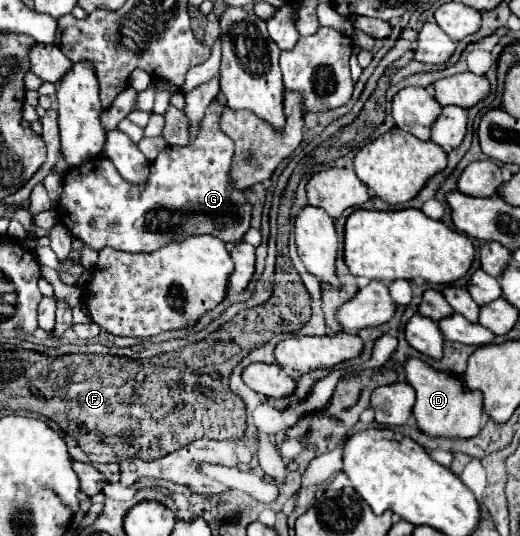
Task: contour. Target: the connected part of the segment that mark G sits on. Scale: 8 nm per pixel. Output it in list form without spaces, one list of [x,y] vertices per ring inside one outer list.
[[[217,101],[211,103],[205,109],[205,117],[199,123],[193,145],[163,149],[157,161],[151,163],[149,185],[145,185],[145,189],[133,189],[133,185],[121,181],[121,175],[107,157],[91,159],[85,165],[67,171],[63,177],[63,195],[59,201],[59,219],[63,225],[73,237],[85,241],[95,251],[113,247],[129,253],[151,253],[165,247],[169,241],[183,241],[191,235],[213,235],[223,243],[241,243],[243,235],[251,227],[253,207],[241,189],[233,189],[233,181],[229,179],[235,143],[219,129],[221,113],[223,105],[217,105]]]

